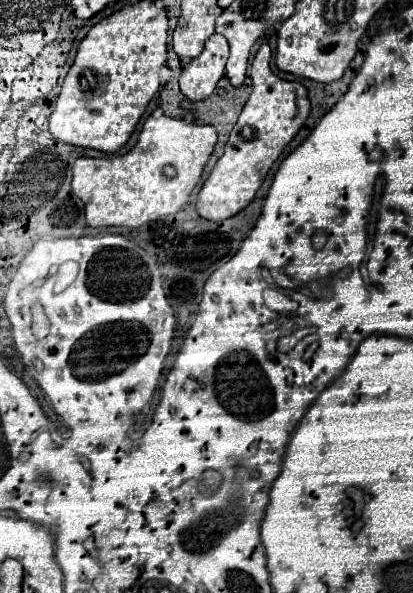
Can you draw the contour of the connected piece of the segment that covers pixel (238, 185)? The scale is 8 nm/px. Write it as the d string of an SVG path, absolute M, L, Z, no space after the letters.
M262 44L252 62L252 94L236 126L230 132L222 158L216 162L214 170L210 172L198 194L196 210L206 220L220 222L232 218L254 200L256 190L264 182L268 170L278 160L288 142L298 134L310 114L306 88L298 82L286 82L278 78L270 70L270 56L270 46Z

